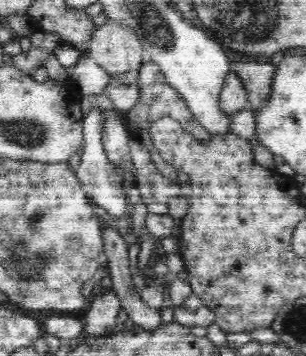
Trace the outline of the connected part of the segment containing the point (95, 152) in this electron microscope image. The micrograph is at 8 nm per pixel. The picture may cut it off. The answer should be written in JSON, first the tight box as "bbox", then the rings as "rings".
{"bbox":[75,108,127,219],"rings":[[[98,108],[97,110],[91,110],[91,112],[85,115],[83,119],[84,151],[80,154],[81,161],[75,172],[80,182],[82,182],[82,187],[93,200],[93,203],[103,207],[112,217],[117,219],[126,215],[127,185],[124,179],[116,173],[116,165],[108,158],[108,154],[101,142],[106,112],[106,110]]]}

